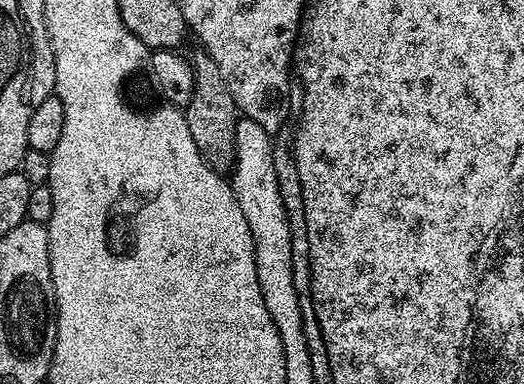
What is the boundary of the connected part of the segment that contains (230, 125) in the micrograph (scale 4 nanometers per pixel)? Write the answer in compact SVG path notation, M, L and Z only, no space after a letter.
M198 50L191 56L193 66L193 93L191 102L183 109L187 130L191 130L191 138L195 138L195 146L199 146L199 154L215 171L228 173L233 167L233 147L235 146L235 126L239 113L235 106L235 98L231 90L227 90L227 82L223 82L223 73L210 58L208 52Z

